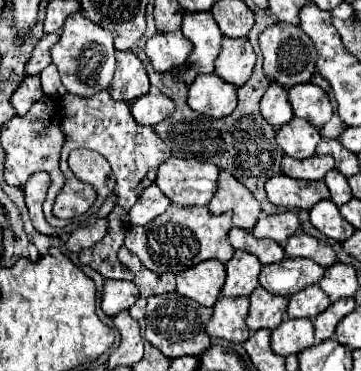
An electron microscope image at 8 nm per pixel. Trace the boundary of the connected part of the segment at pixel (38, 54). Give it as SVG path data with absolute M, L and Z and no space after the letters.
M51 33L51 35L45 35L33 49L33 55L31 59L27 61L25 65L25 73L27 75L35 75L35 73L41 73L49 63L51 63L51 55L49 55L49 49L59 41L59 35L57 33Z

